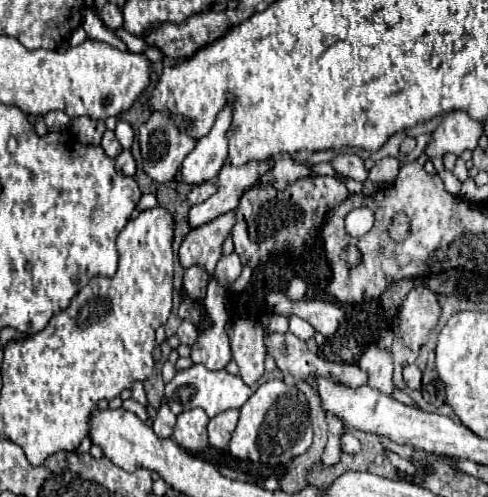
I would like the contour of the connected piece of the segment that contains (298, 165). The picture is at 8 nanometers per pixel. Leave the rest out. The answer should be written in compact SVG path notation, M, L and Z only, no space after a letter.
M282 157L282 159L276 159L274 167L268 173L264 173L260 181L272 183L274 187L284 189L288 183L308 177L308 173L310 173L310 167L304 165L302 161L292 161L290 157Z

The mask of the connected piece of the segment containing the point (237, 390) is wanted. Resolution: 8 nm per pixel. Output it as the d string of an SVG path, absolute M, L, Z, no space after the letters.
M192 365L186 371L178 371L176 377L166 385L166 397L168 397L168 407L174 415L200 407L206 411L208 417L216 417L218 413L226 409L240 409L252 395L252 387L248 387L238 375L230 375L226 369L220 371L210 371L204 365Z

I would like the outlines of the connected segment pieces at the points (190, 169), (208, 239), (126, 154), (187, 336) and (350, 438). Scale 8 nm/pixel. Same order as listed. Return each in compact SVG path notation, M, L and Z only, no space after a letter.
M228 95L228 103L216 115L214 127L208 135L196 141L196 147L186 155L182 163L182 181L188 185L198 185L210 181L218 175L220 167L228 159L228 139L226 131L232 123L232 101L234 95Z
M228 211L216 217L214 221L208 221L206 225L190 229L178 249L180 265L184 269L192 265L200 265L204 271L208 271L212 279L214 267L222 257L222 243L232 231L232 227L234 227L234 213Z
M124 149L118 157L116 157L116 169L124 175L134 175L136 173L136 159L132 155L130 149Z
M182 321L176 335L178 335L182 345L192 345L198 339L198 329L190 321Z
M344 433L342 439L340 439L340 447L344 453L348 455L356 455L360 451L360 441L352 435L352 433Z

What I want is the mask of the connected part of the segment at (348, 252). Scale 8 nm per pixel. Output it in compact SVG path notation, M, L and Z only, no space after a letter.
M348 245L348 247L342 249L342 259L346 261L346 265L348 265L350 269L352 269L354 265L358 265L360 257L362 257L362 255L360 255L360 251L358 251L356 247L350 247L350 245Z

